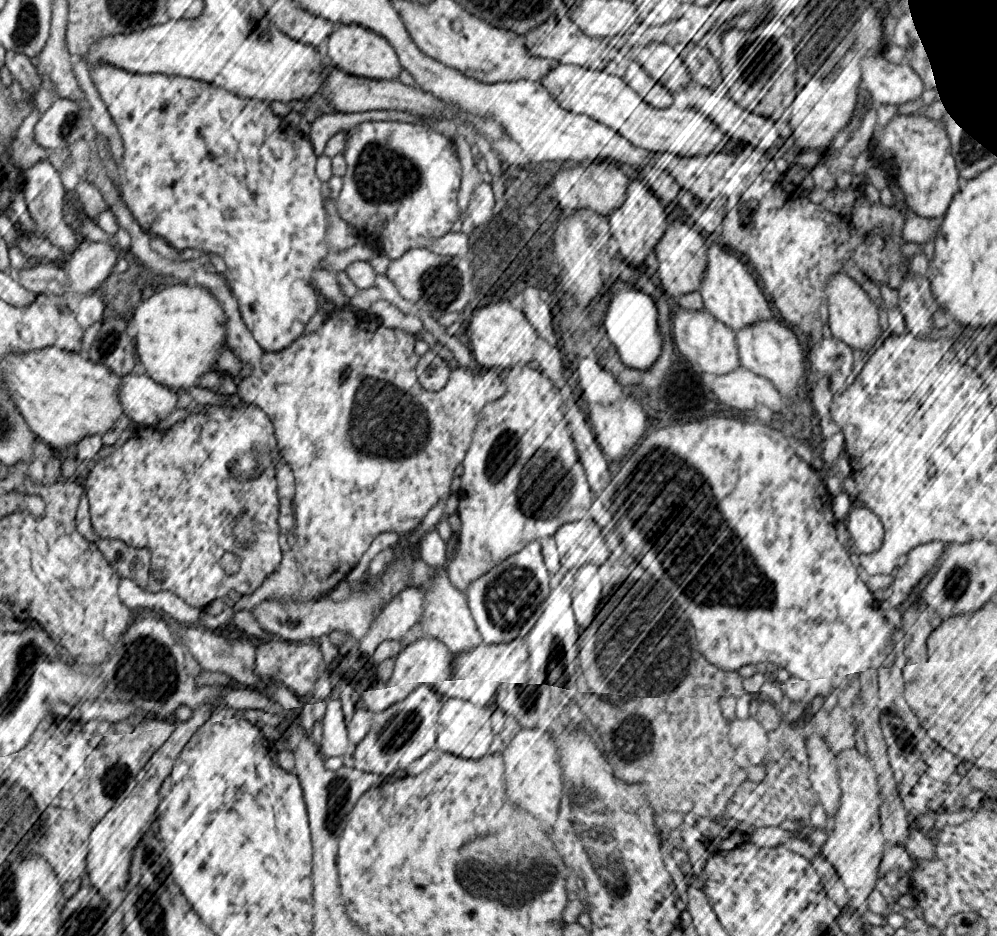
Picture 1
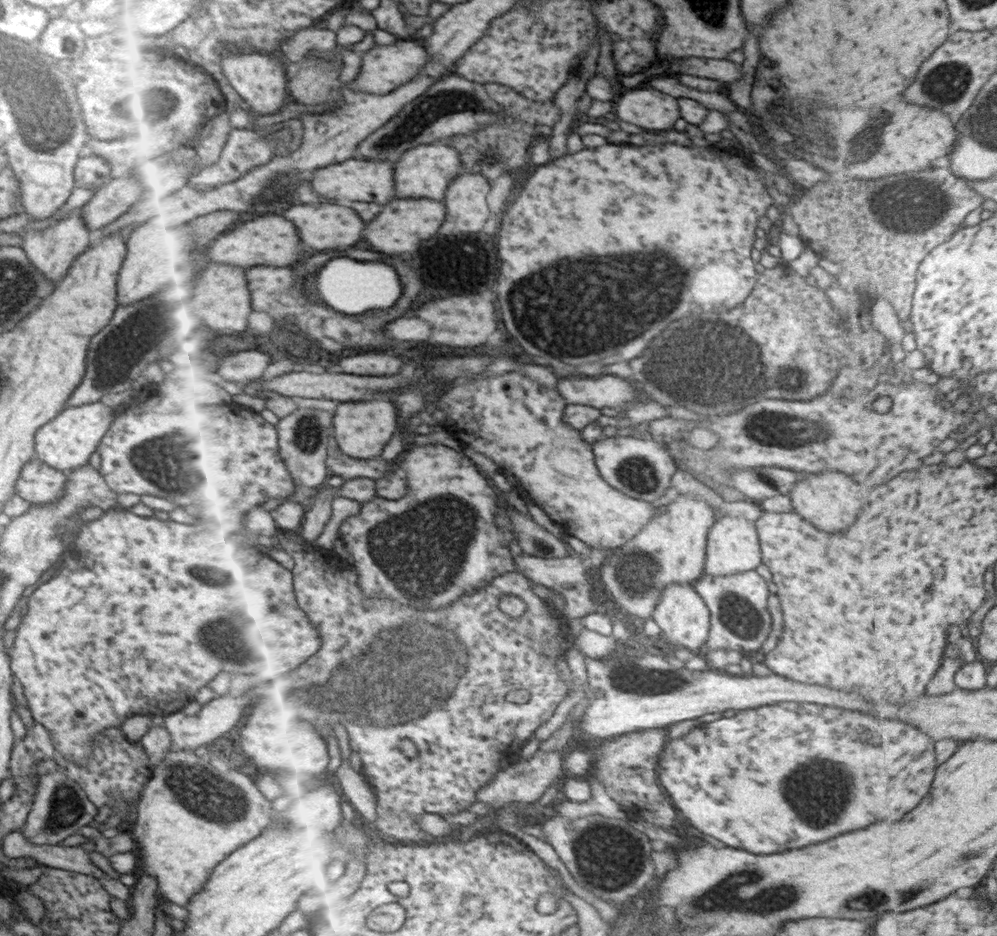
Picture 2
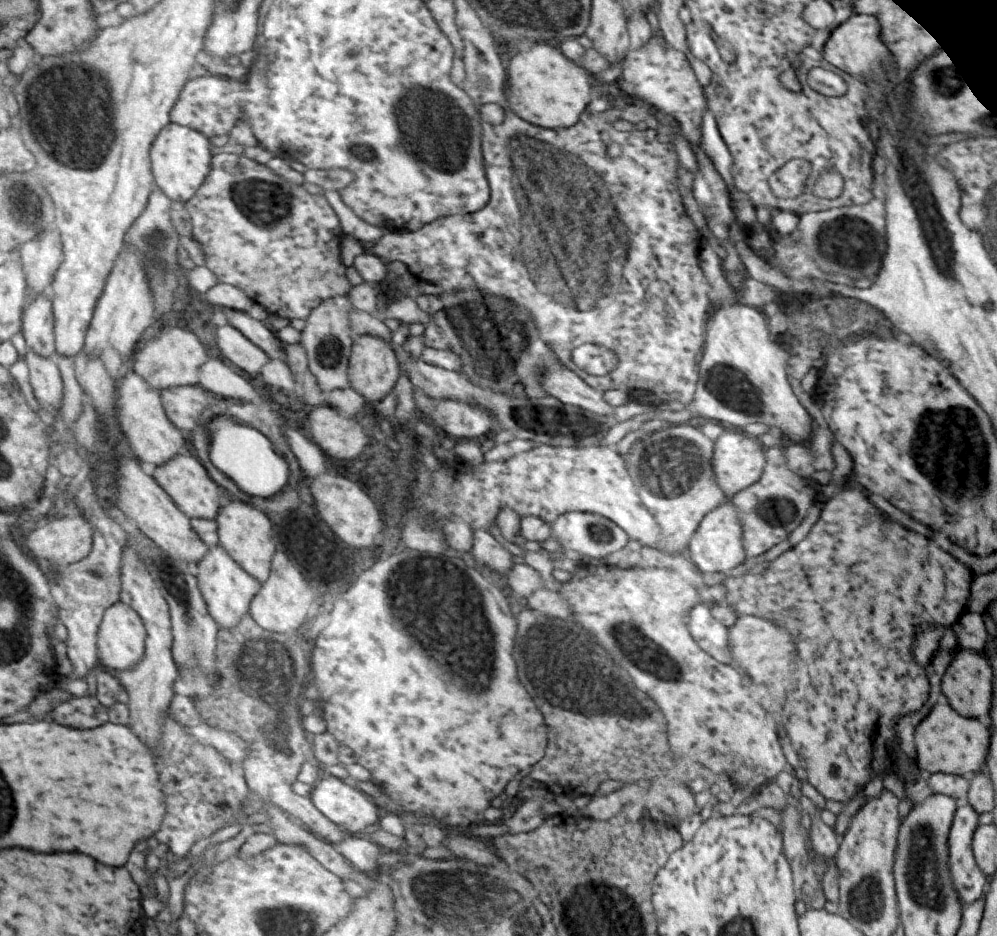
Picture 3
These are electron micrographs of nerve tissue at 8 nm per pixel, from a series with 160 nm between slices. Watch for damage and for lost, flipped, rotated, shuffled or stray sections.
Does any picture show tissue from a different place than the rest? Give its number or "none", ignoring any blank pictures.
none

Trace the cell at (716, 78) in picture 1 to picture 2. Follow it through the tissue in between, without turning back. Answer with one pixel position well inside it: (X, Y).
(124, 154)

